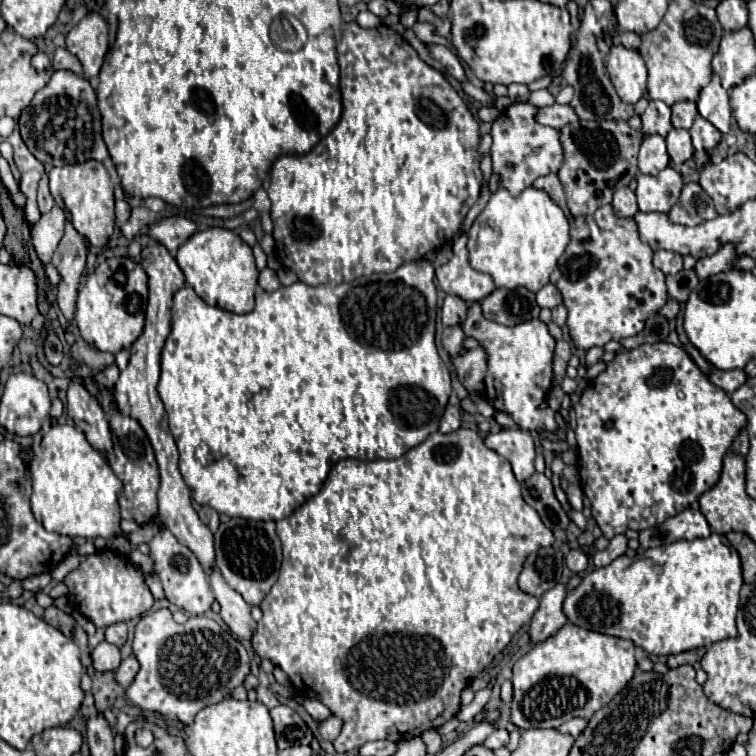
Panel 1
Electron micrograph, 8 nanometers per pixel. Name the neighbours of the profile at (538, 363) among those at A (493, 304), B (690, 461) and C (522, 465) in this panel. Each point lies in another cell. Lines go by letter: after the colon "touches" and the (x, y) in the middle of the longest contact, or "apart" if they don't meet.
A: touches (502, 323)
B: apart
C: touches (524, 429)

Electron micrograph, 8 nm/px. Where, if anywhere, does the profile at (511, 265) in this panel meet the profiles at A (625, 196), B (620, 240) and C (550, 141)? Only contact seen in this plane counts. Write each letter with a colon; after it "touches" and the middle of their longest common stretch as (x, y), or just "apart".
A: apart
B: touches (562, 254)
C: touches (516, 192)

